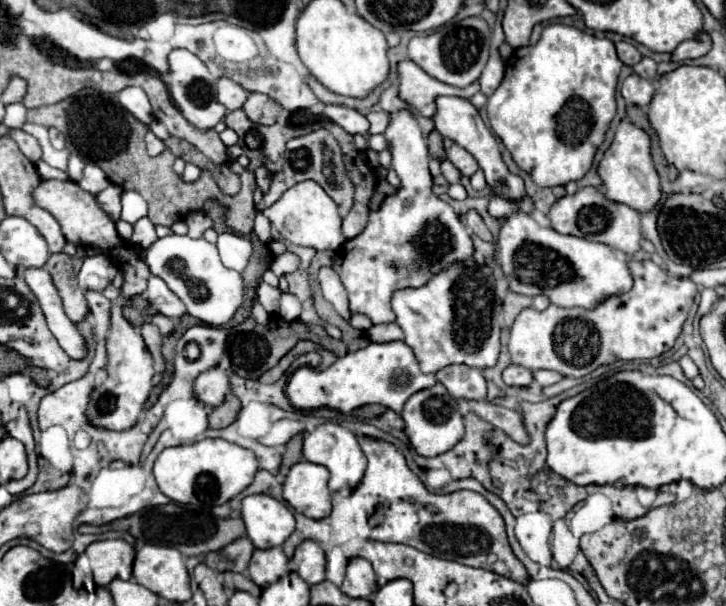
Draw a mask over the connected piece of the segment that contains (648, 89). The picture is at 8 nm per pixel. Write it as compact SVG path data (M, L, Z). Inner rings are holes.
M637 74L627 76L623 80L623 84L621 84L621 96L625 98L625 102L627 104L635 104L639 108L647 108L649 106L651 98L653 98L653 92L655 92L653 84L649 80L637 76Z

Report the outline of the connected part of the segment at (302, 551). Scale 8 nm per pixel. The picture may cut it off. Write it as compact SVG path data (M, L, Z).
M305 540L303 544L299 544L293 562L295 562L295 572L307 584L319 584L325 580L325 552L317 542Z

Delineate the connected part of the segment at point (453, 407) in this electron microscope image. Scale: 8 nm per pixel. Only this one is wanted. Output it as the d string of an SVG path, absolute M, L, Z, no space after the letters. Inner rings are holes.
M411 396L401 416L405 420L405 434L419 456L443 454L463 438L463 418L453 396Z

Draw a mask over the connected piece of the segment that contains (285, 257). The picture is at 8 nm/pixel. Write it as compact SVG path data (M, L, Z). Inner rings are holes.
M285 252L285 254L281 254L281 256L275 258L271 270L273 270L277 276L283 276L283 274L289 274L289 272L297 270L297 264L299 264L297 256L291 254L291 252Z

